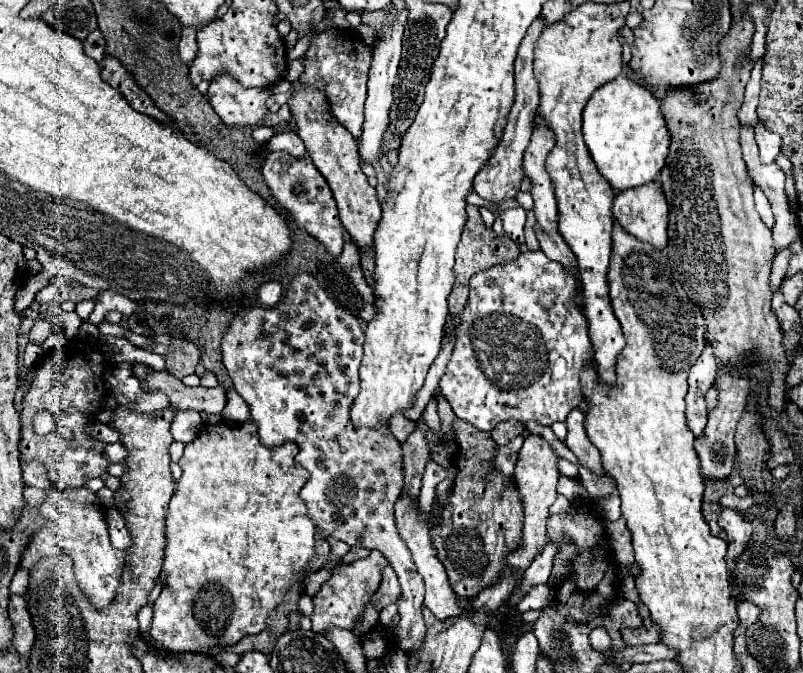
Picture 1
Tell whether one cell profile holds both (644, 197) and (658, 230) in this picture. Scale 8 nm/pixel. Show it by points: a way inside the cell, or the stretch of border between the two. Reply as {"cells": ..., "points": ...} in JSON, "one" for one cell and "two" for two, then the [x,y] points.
{"cells":"one","points":[[659,228]]}

